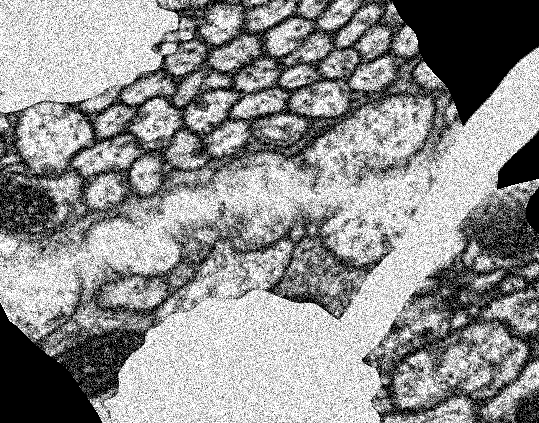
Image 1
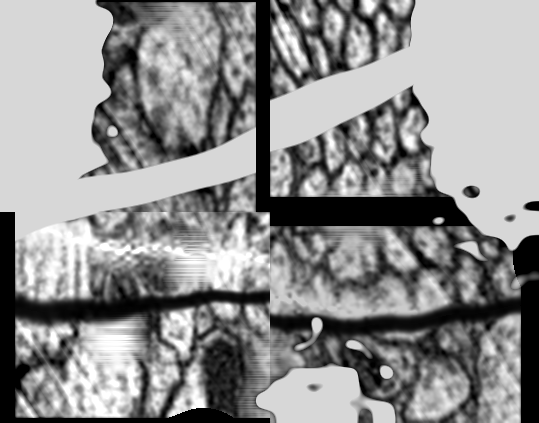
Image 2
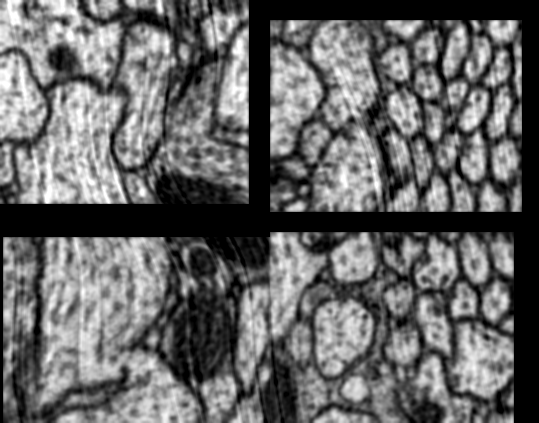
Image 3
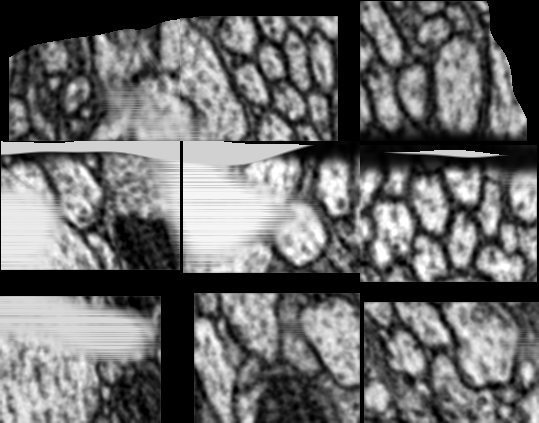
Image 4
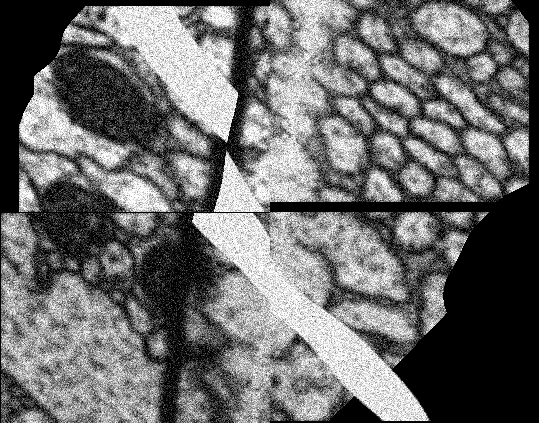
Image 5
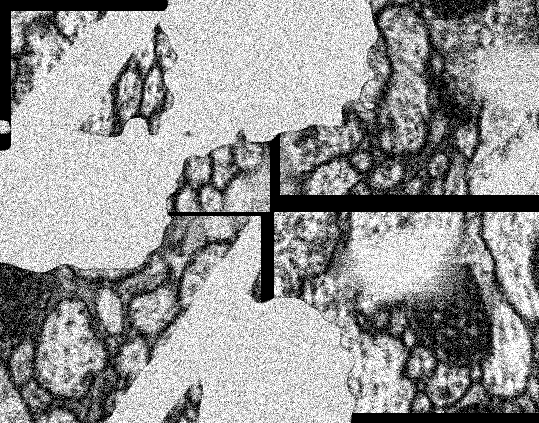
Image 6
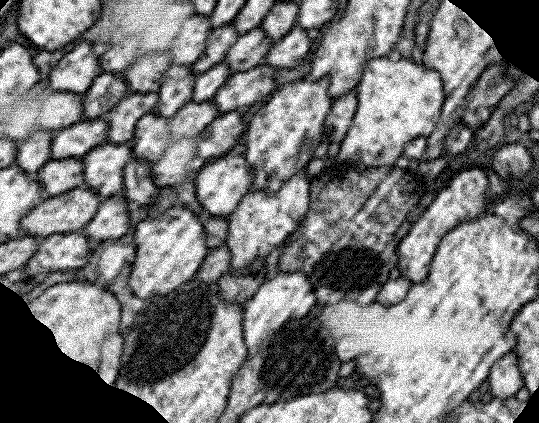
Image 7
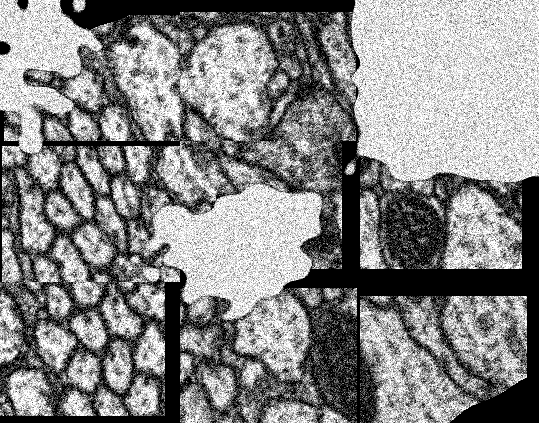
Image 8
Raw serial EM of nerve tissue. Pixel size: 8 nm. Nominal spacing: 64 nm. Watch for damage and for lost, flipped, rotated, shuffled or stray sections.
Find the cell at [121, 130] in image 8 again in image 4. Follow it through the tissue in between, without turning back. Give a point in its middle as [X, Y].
[239, 34]

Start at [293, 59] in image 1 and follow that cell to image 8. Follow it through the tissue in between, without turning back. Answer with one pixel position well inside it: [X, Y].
[108, 217]

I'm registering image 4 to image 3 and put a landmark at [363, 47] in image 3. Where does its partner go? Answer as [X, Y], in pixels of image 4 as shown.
[213, 61]

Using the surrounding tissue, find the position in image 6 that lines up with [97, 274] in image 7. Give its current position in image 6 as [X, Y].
[115, 301]

